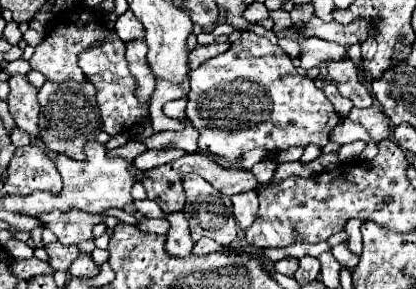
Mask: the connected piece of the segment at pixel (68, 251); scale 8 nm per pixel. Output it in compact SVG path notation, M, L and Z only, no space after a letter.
M58 241L44 246L47 253L49 253L49 265L55 271L67 271L69 265L81 255L77 246L64 246Z

